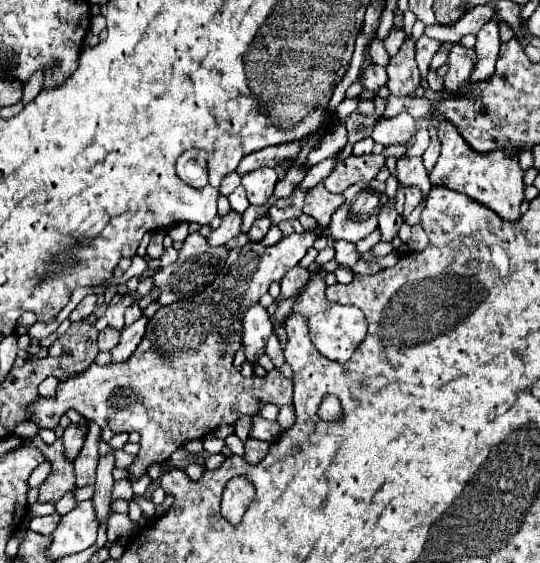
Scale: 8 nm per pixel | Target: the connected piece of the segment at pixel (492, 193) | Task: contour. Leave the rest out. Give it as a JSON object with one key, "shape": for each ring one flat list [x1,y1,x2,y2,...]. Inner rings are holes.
{"shape":[[450,121,440,123,438,137,442,141,442,153,436,167,430,173,430,183,468,195,470,199,492,209,504,221,518,221,522,215,520,203,524,201,524,183,522,183,524,171,520,169,518,159,506,157,502,149,496,149,486,155,474,153]]}

